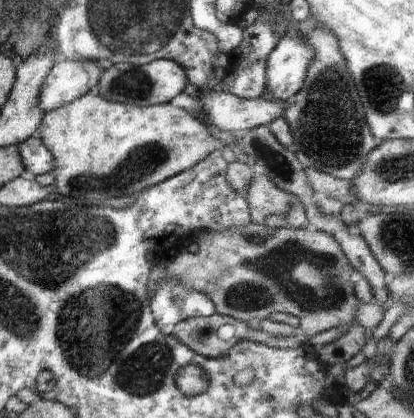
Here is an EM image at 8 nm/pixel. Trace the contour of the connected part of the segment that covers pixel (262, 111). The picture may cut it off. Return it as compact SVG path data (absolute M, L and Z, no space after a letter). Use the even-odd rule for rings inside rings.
M212 90L205 95L199 94L199 97L205 122L228 132L267 125L282 113L288 104L267 100L263 96L257 99L243 99L224 90Z

